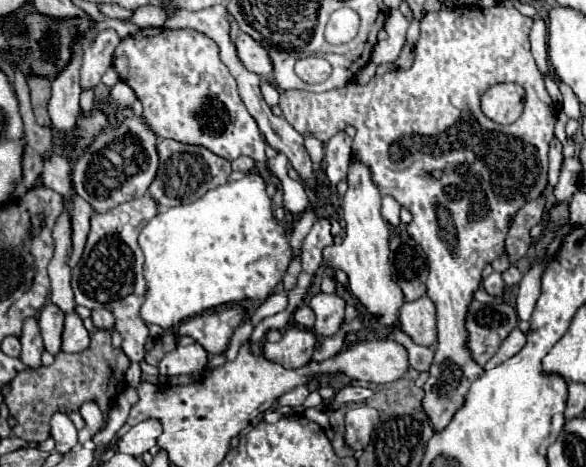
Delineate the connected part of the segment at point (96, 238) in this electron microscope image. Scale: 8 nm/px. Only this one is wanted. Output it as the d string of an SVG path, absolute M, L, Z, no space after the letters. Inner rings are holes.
M149 195L121 203L119 207L91 217L91 231L81 261L73 269L71 287L75 293L75 303L87 309L105 307L115 315L115 329L123 337L123 351L131 361L141 363L145 357L145 341L149 329L139 317L139 307L145 299L145 279L143 279L143 253L137 245L139 231L143 223L149 223L157 215L157 205Z

